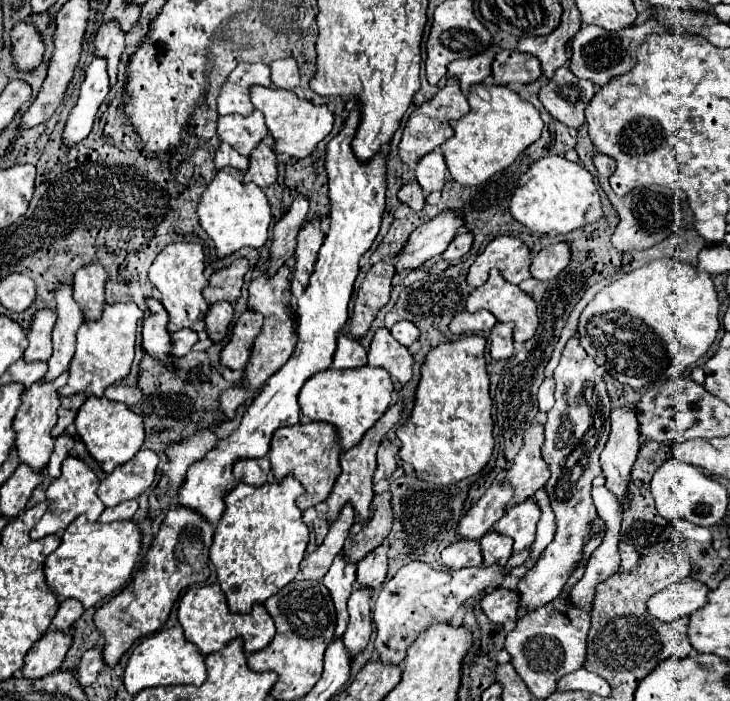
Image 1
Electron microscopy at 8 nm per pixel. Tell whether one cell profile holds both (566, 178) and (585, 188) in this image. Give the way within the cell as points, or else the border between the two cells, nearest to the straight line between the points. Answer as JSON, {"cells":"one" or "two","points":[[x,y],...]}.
{"cells":"one","points":[[574,188]]}

